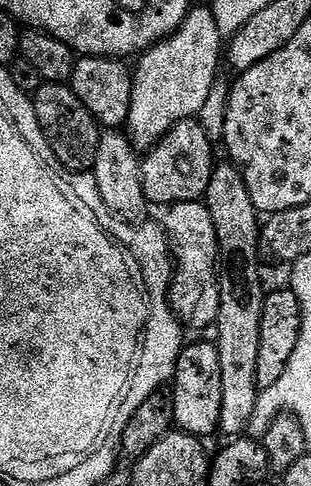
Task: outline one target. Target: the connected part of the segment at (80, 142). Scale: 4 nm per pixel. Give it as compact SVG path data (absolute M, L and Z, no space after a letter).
M39 83L39 88L32 92L34 109L40 130L52 150L52 154L64 165L67 172L89 173L96 162L96 150L102 137L103 129L98 119L91 114L88 106L76 98L69 83Z

